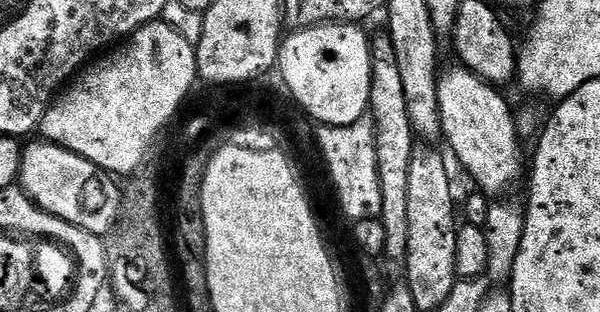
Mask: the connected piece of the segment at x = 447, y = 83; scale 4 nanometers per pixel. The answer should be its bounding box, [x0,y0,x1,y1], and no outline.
[436,68,521,196]

